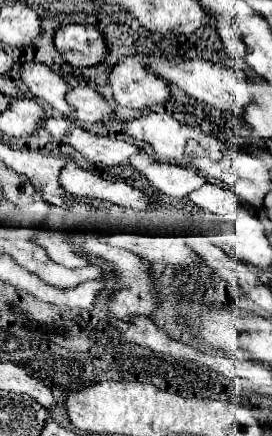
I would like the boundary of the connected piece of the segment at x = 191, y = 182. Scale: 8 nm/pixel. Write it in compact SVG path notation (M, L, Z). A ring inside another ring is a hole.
M144 151L132 157L132 167L146 175L156 189L178 199L188 197L192 191L200 189L206 183L206 179L200 177L196 171L168 163L154 163Z

